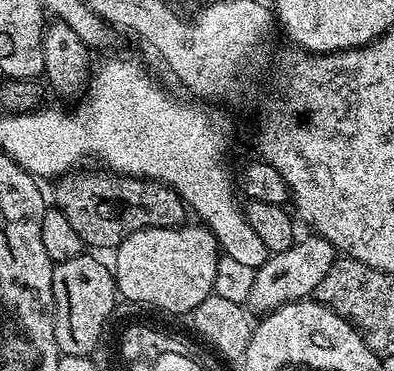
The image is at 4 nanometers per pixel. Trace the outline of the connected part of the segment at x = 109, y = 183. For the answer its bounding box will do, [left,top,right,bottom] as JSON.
[54,171,189,251]

